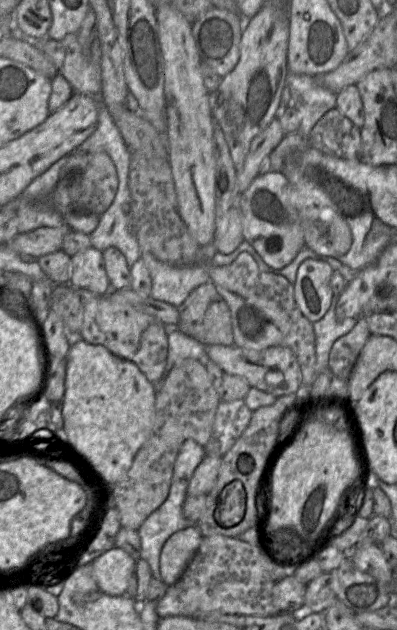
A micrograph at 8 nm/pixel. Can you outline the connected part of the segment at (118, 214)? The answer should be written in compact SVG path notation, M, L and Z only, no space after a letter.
M113 200L109 208L100 215L97 228L89 235L92 247L103 252L108 247L119 249L129 268L140 259L138 241L130 229L129 216L122 210L120 202Z

